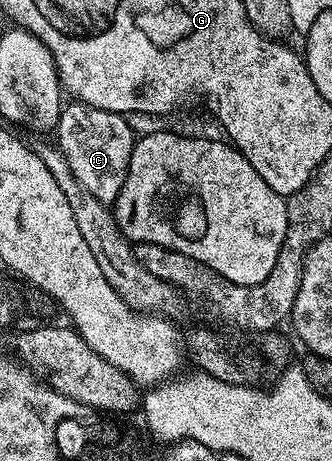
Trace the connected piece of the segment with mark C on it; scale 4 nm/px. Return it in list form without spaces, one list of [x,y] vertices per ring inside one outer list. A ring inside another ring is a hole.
[[[79,100],[65,105],[61,112],[60,123],[54,131],[55,137],[60,137],[58,148],[70,164],[70,172],[94,196],[94,200],[105,204],[115,203],[122,192],[122,184],[126,180],[126,172],[130,164],[134,133],[127,117],[114,112],[106,112],[102,108],[87,106]]]

